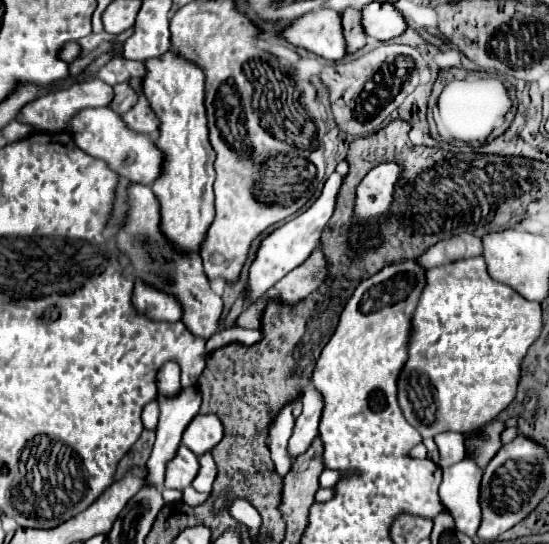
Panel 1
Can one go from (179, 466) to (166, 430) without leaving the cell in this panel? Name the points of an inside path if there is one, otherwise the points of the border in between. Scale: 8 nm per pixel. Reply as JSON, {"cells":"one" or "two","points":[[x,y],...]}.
{"cells":"two","points":[[164,489],[166,469],[168,463],[171,460],[173,460],[173,458],[177,455],[178,449],[182,445]]}

